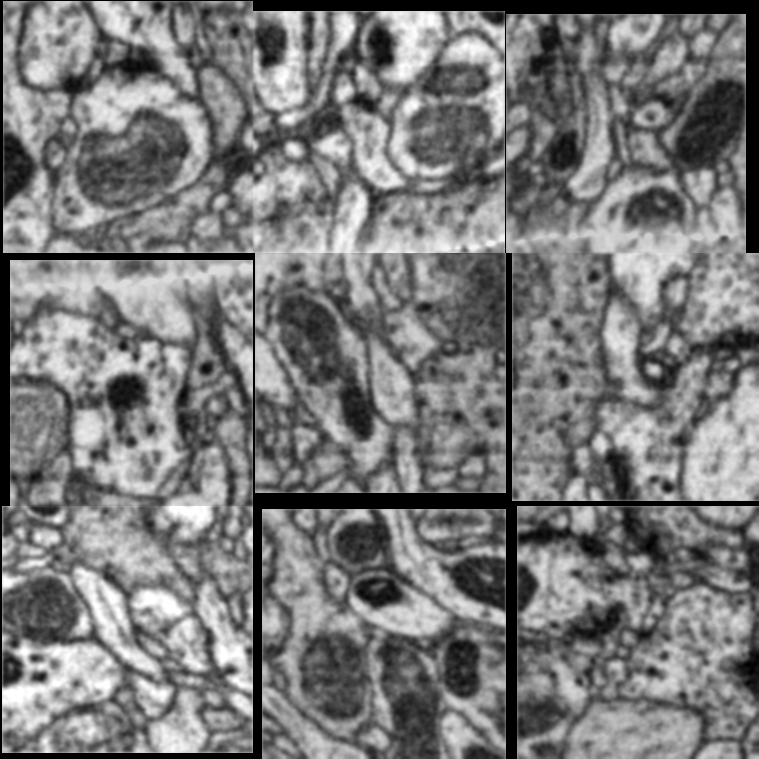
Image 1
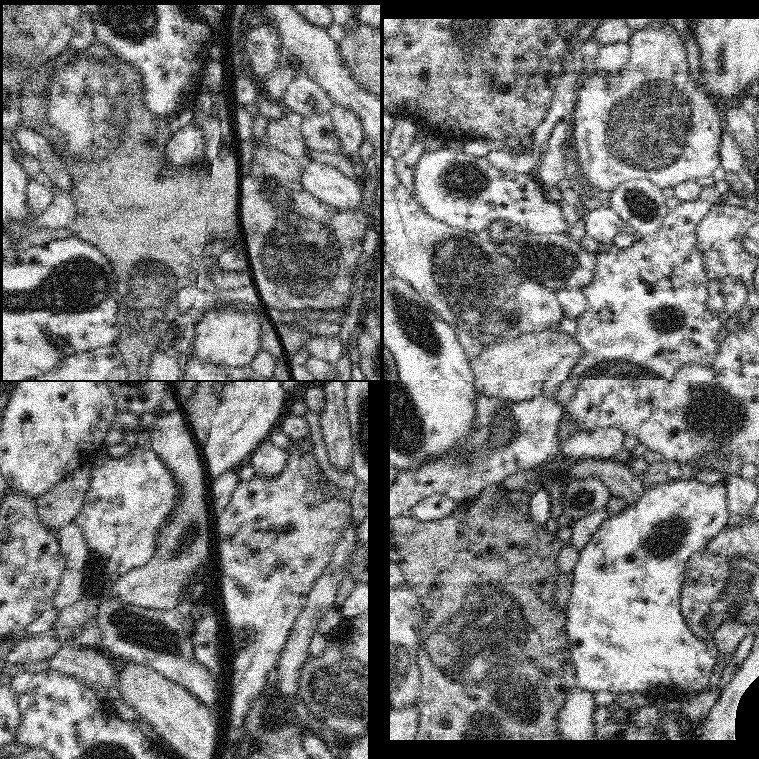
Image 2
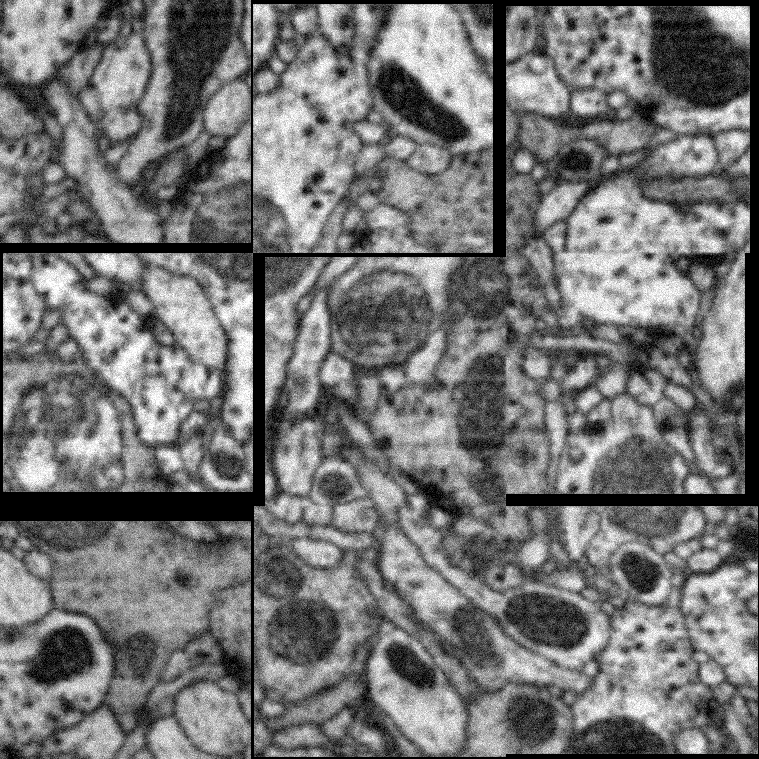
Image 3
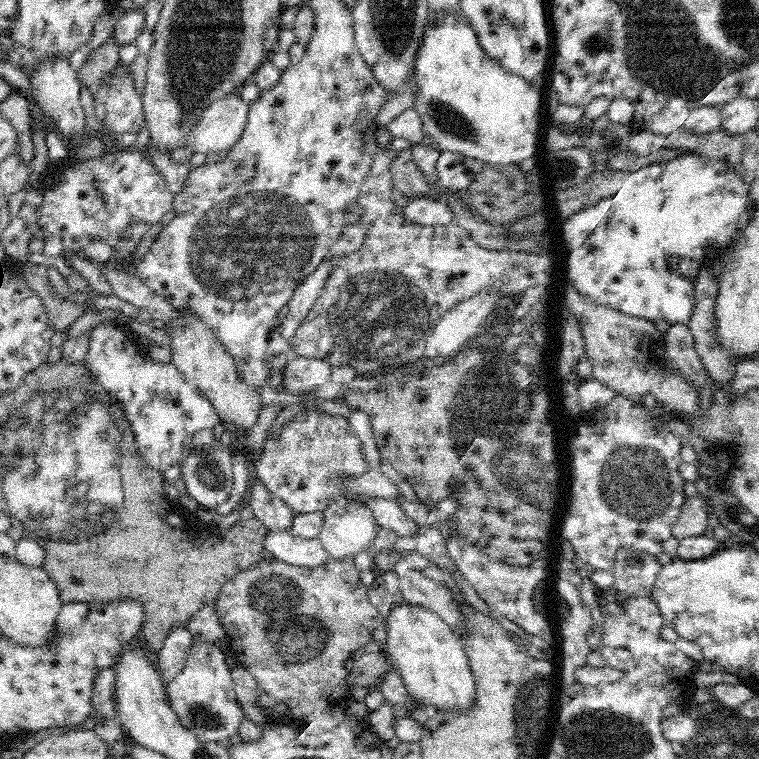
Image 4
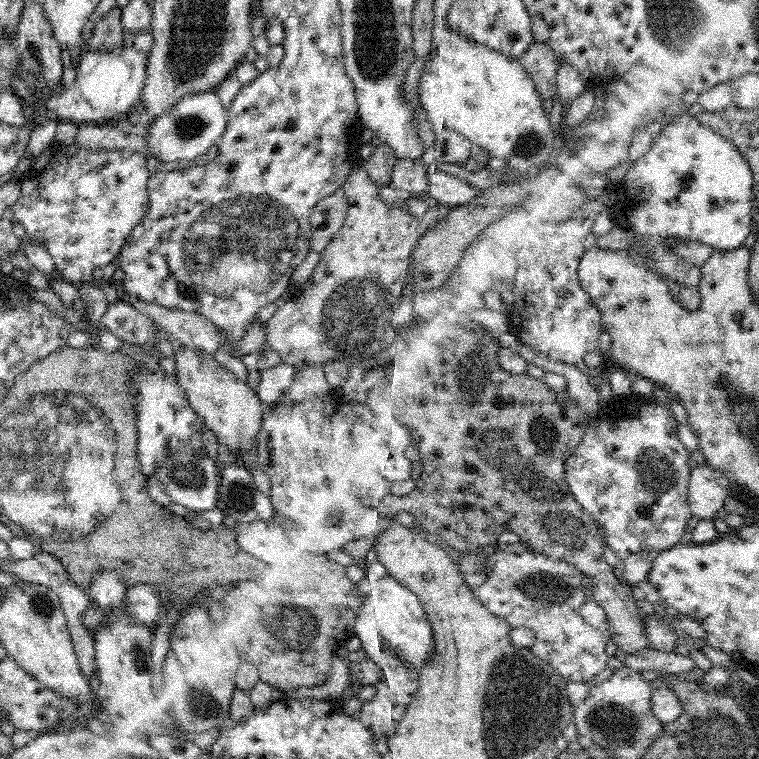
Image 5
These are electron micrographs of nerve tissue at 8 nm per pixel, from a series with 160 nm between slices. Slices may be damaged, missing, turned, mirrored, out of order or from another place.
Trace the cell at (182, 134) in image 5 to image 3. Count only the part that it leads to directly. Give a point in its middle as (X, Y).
(230, 108)

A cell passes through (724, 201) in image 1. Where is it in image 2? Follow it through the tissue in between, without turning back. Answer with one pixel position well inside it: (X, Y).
(742, 493)

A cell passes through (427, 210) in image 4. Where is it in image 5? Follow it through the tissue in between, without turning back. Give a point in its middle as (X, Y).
(448, 190)

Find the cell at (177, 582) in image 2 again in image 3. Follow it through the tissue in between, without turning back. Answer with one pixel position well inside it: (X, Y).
(192, 30)

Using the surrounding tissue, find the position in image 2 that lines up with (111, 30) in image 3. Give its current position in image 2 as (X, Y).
(114, 435)

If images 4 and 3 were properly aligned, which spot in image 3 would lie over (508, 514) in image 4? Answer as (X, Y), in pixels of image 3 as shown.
(477, 525)

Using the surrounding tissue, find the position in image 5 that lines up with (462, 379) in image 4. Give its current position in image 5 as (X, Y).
(456, 342)

